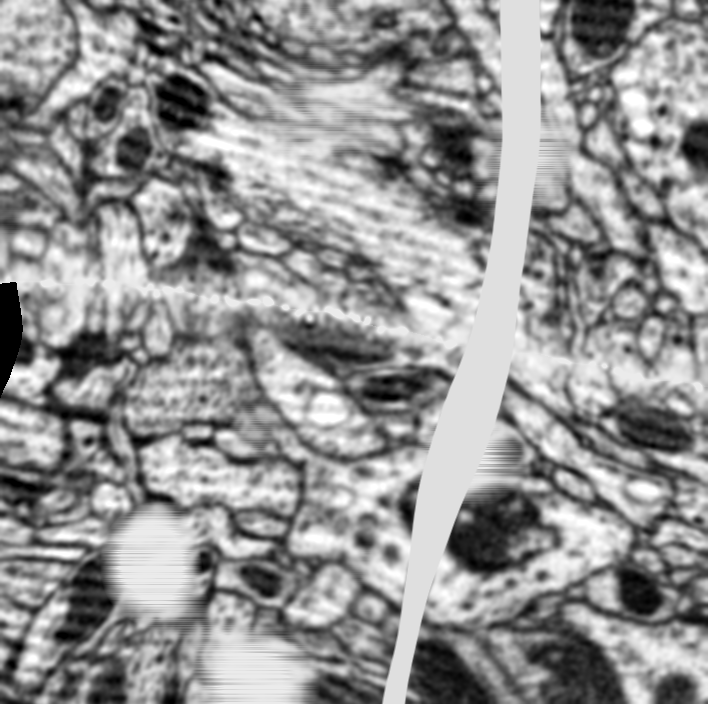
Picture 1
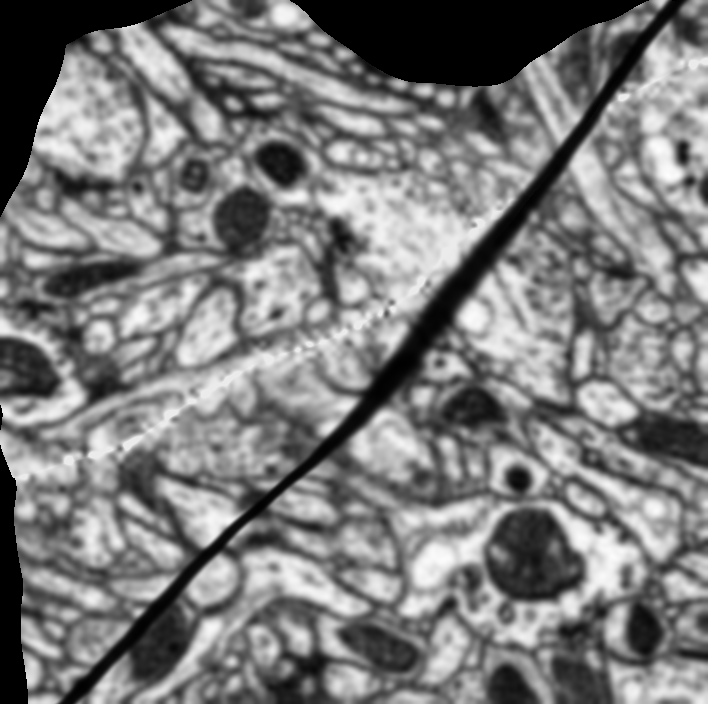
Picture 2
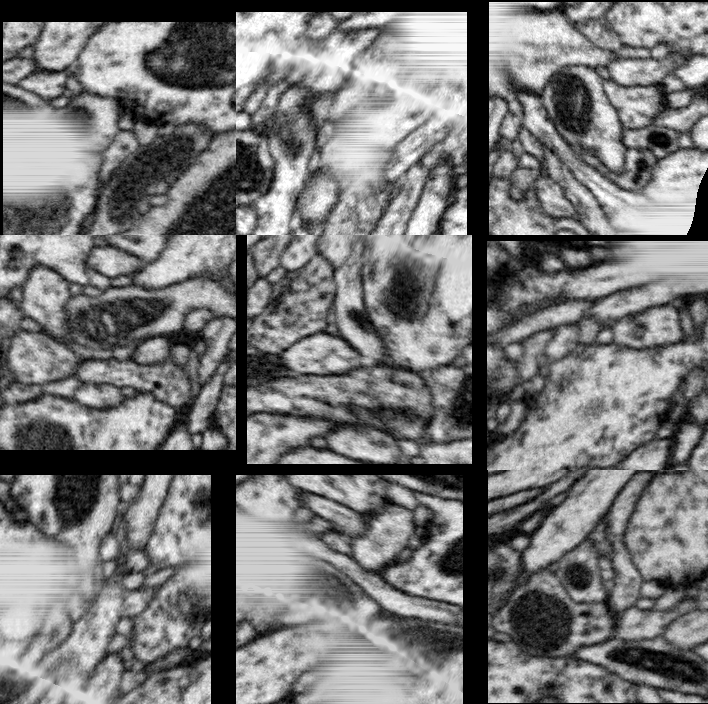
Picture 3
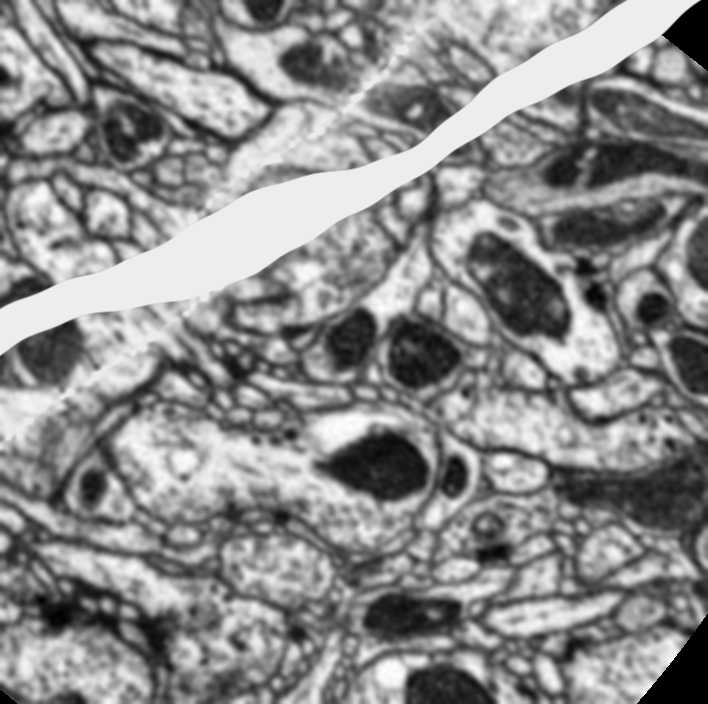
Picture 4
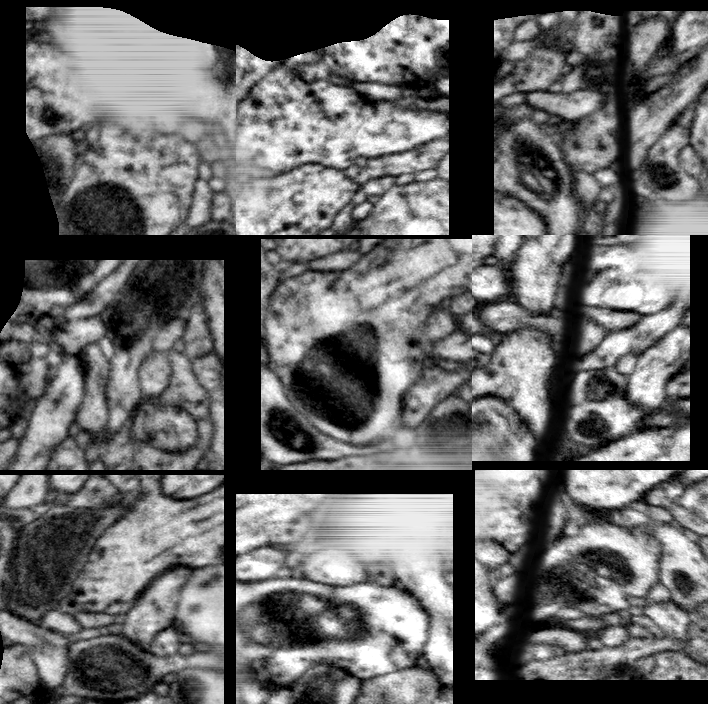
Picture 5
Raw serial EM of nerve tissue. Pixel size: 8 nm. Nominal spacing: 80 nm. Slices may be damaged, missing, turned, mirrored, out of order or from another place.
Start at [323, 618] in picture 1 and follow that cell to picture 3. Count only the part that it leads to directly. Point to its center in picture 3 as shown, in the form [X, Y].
[43, 297]

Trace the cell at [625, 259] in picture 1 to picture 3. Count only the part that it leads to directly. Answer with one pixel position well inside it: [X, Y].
[338, 238]

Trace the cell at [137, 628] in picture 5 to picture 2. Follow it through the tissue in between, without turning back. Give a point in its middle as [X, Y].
[653, 517]

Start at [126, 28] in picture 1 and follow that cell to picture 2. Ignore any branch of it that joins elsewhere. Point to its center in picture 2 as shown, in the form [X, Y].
[166, 129]

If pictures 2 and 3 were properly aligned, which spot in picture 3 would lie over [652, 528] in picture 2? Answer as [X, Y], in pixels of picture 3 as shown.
[72, 31]

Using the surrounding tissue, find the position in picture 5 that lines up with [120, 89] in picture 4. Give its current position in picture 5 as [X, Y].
[642, 433]

